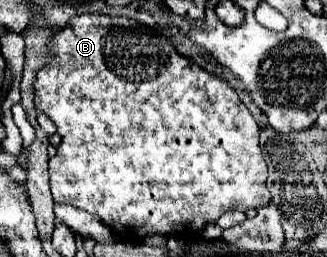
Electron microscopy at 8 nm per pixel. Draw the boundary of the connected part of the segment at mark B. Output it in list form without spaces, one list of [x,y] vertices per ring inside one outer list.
[[[74,16],[70,24],[58,32],[52,40],[54,60],[46,64],[36,76],[34,88],[36,88],[36,108],[44,112],[58,128],[58,134],[62,136],[62,142],[58,146],[58,152],[54,158],[48,160],[48,172],[50,172],[50,190],[56,204],[70,204],[78,210],[86,210],[100,218],[114,234],[126,238],[126,240],[142,240],[148,234],[200,234],[204,226],[210,222],[218,222],[218,218],[226,210],[248,210],[248,208],[260,208],[270,202],[270,192],[266,188],[266,162],[262,156],[262,150],[258,146],[258,124],[254,122],[248,108],[240,102],[238,94],[228,86],[226,80],[208,74],[202,70],[196,62],[176,52],[172,42],[162,36],[160,32],[132,20],[132,18],[112,18],[112,16]]]

